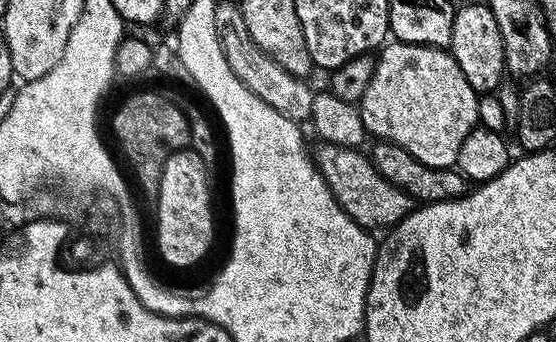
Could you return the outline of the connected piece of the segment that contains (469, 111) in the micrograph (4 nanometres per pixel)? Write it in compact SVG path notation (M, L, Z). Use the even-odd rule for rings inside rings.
M389 42L376 57L375 74L359 105L363 126L370 137L403 146L423 166L452 168L463 138L477 123L479 94L463 78L459 62L444 48Z

